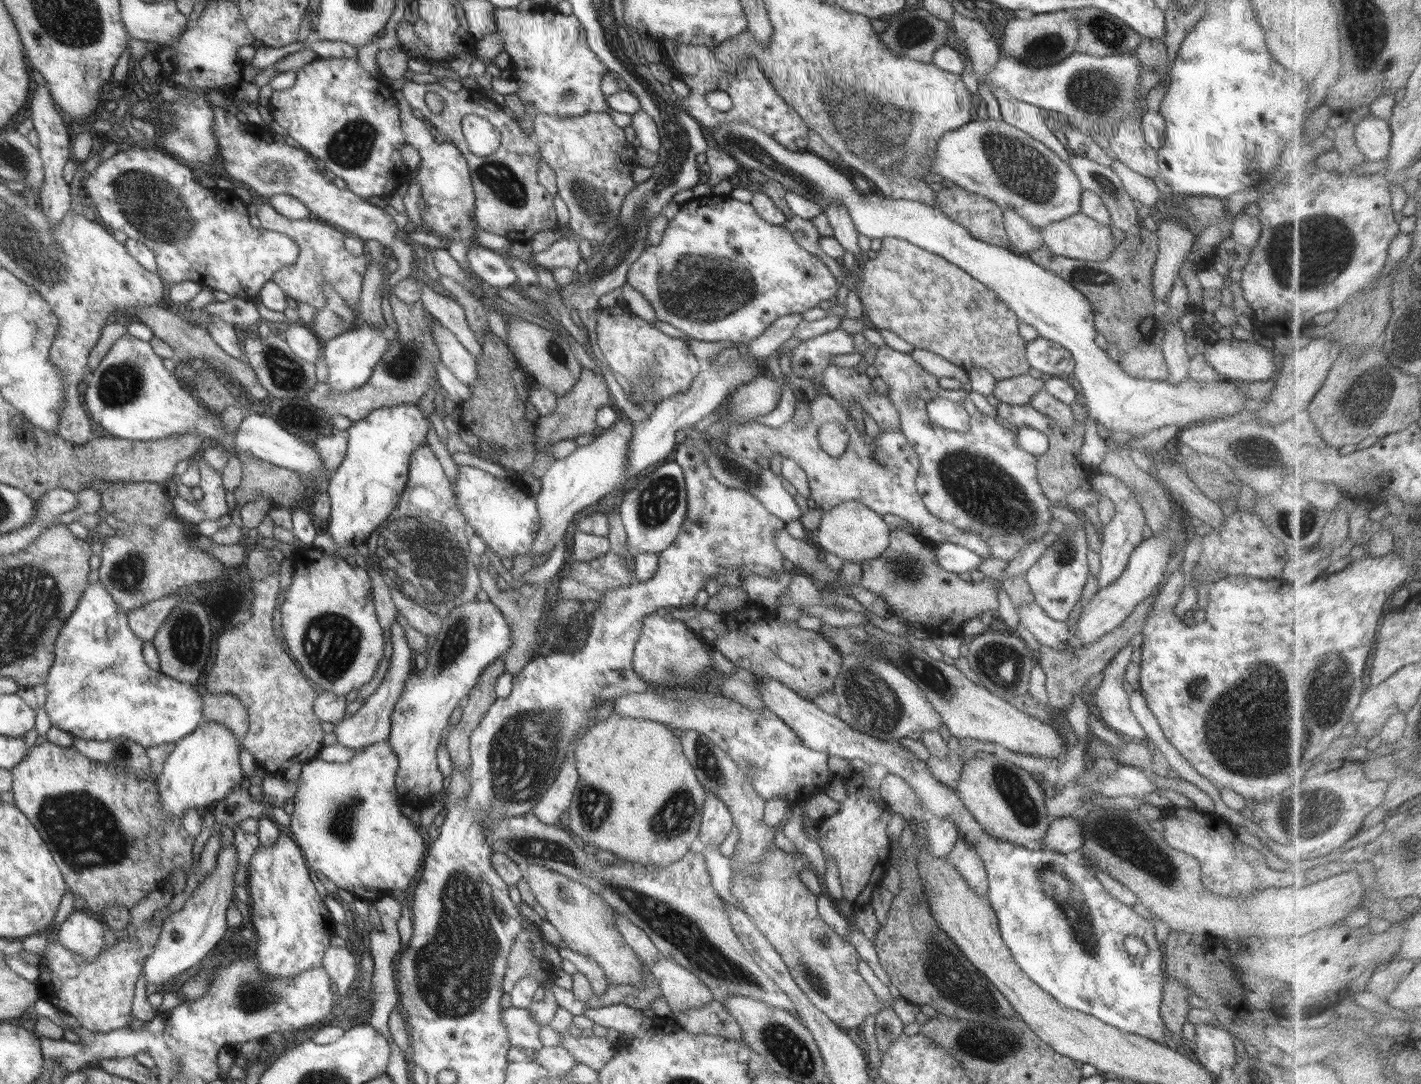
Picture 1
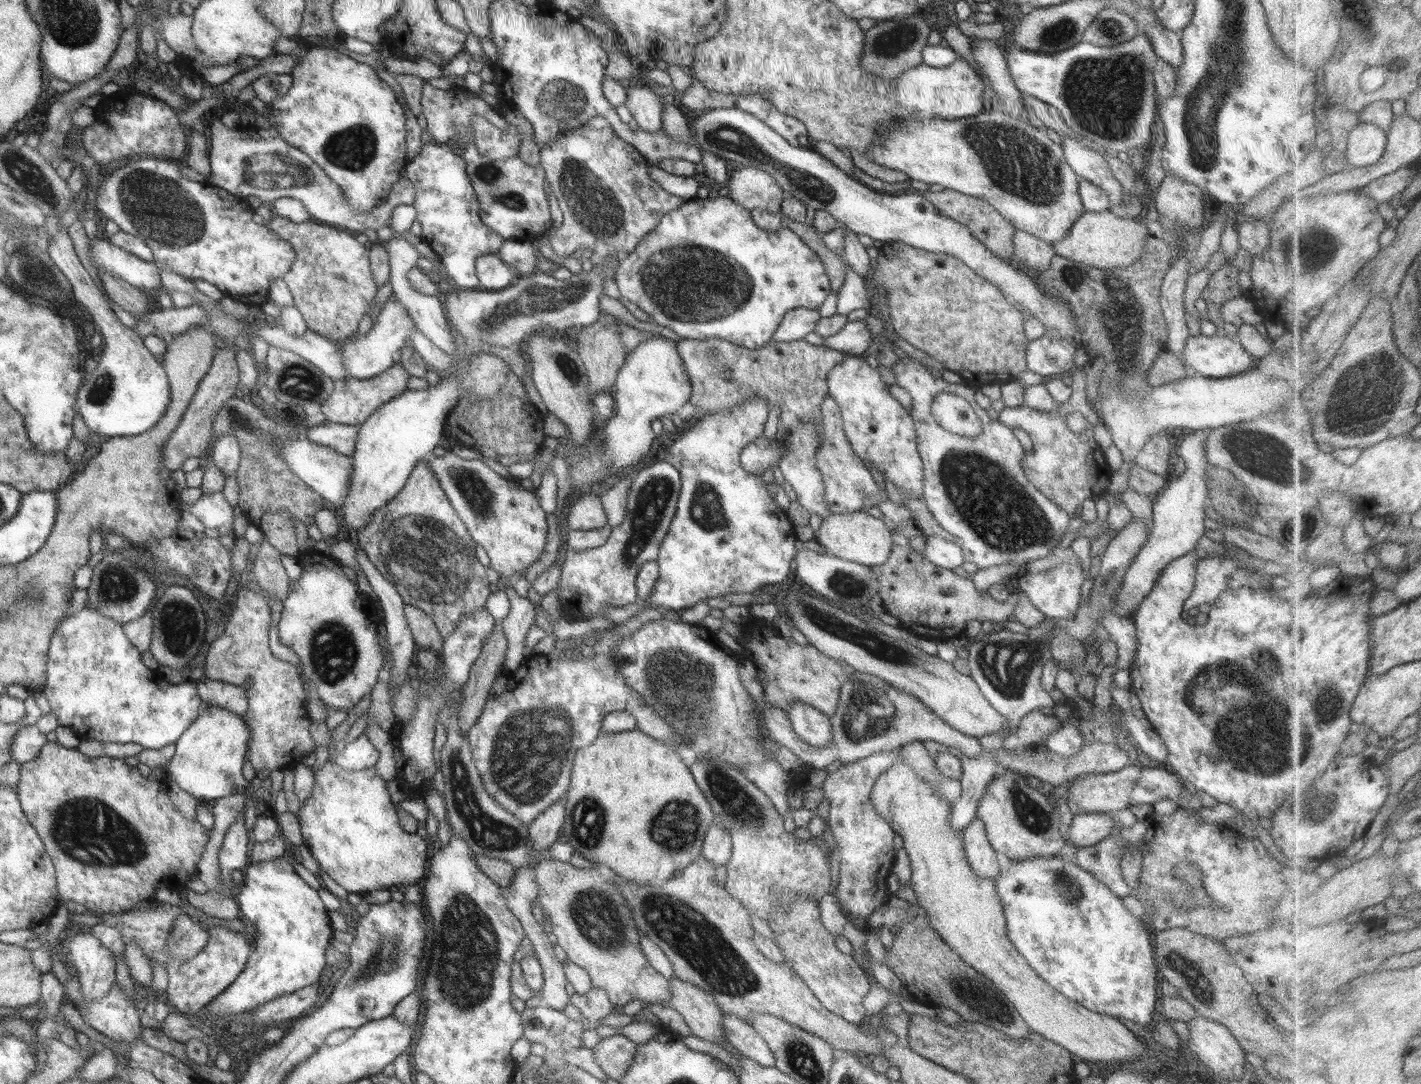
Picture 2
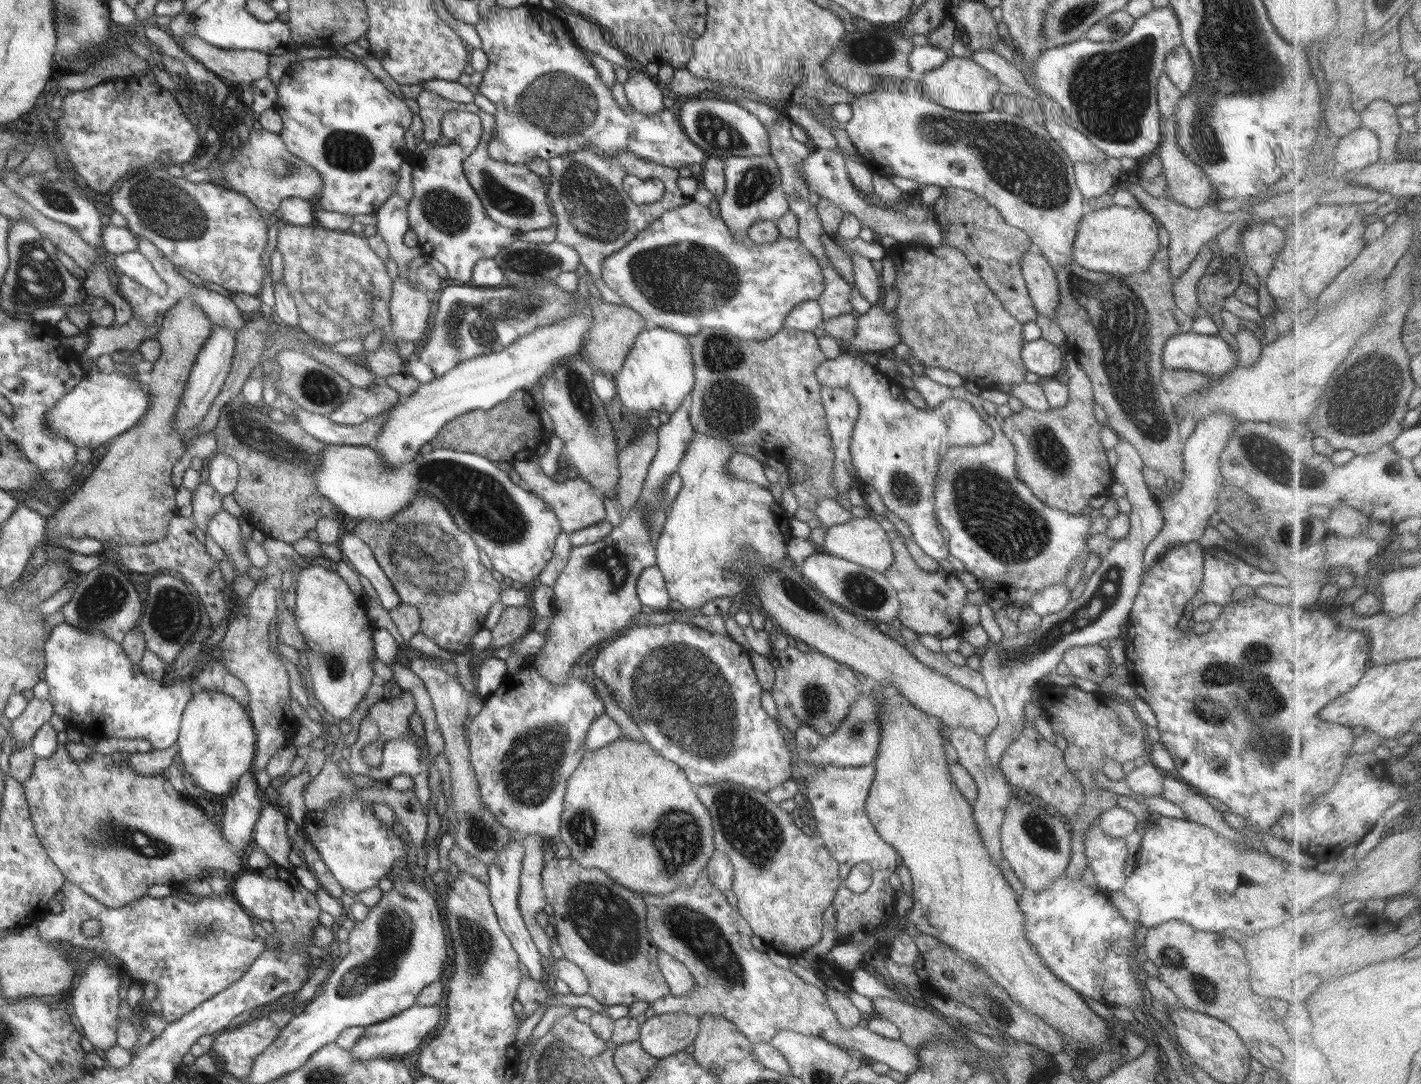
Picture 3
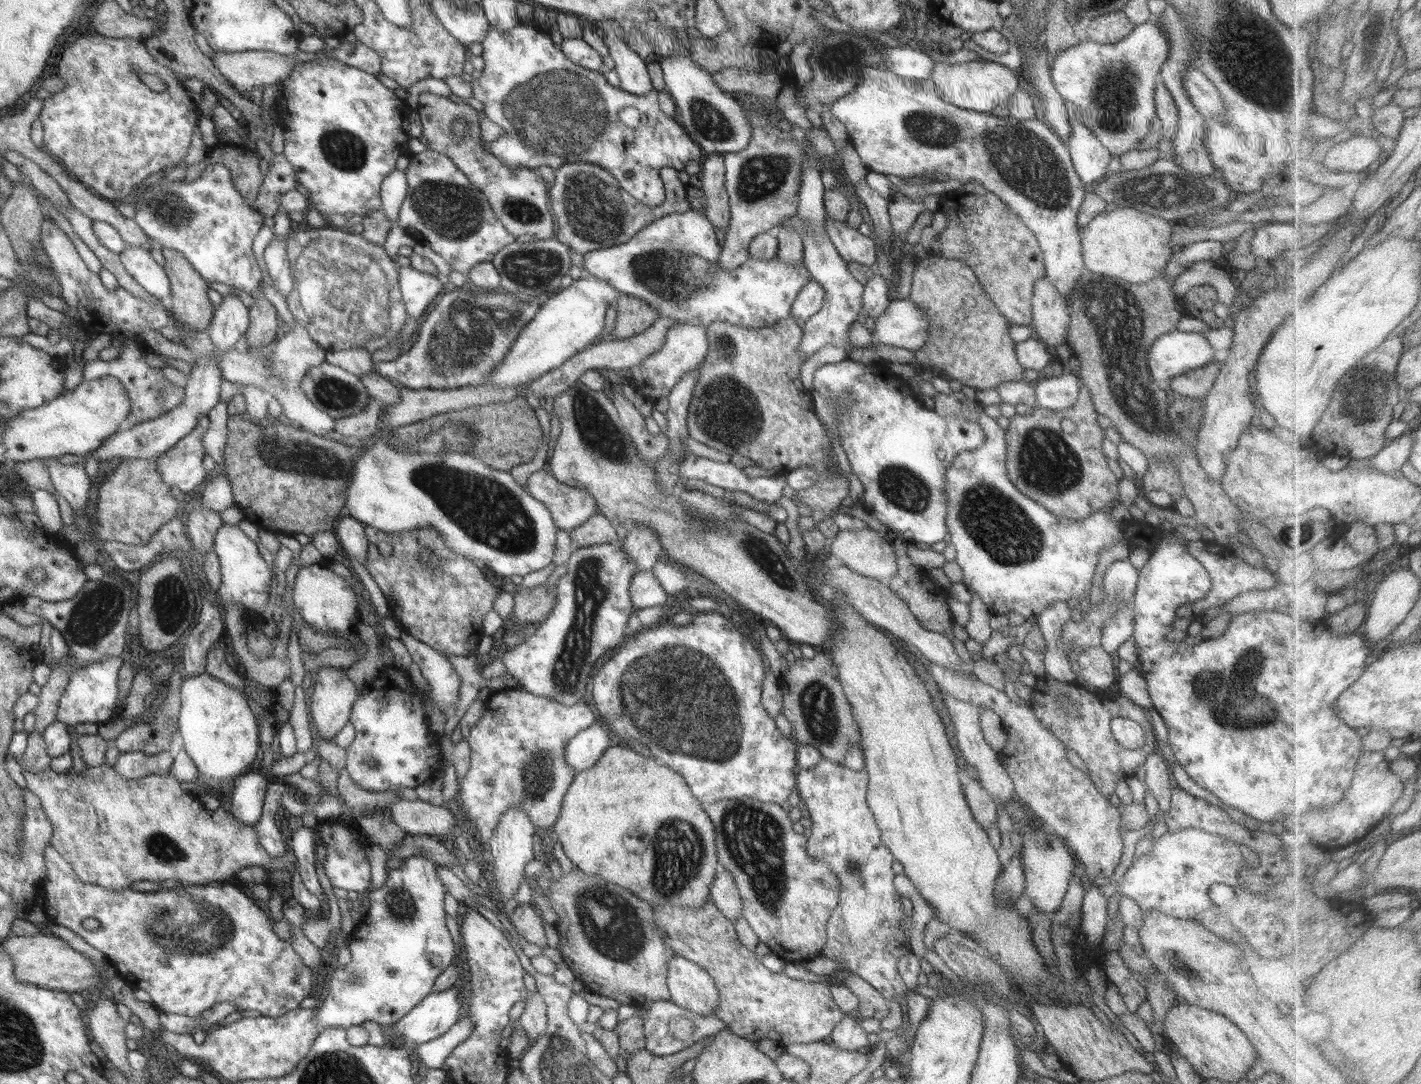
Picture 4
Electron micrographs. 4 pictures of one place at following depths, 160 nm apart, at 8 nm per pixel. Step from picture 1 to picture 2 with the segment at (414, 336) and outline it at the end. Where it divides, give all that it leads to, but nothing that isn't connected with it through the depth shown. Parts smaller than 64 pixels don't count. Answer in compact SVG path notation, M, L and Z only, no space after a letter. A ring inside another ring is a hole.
M399 362L399 364L391 366L386 372L374 378L336 380L332 394L321 403L321 412L325 414L326 421L359 427L359 425L364 425L364 422L367 422L367 419L375 413L375 410L379 409L379 406L408 390L406 383L409 377L411 376L408 371Z

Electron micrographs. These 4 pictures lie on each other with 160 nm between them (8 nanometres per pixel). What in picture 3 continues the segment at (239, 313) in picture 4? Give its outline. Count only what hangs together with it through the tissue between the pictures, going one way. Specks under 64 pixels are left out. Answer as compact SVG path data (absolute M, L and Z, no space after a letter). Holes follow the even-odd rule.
M216 325L211 336L207 338L206 344L200 349L198 360L191 370L190 380L187 382L187 388L184 389L182 401L180 401L179 409L176 411L174 427L178 429L178 433L184 434L204 421L204 416L208 414L211 404L221 393L222 385L231 369L235 346L235 332L228 327Z

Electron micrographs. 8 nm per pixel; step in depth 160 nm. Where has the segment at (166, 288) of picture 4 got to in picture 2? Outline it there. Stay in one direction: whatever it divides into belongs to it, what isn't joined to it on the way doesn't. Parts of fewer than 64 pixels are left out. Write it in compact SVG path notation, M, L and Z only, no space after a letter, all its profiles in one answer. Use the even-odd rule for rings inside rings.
M98 235L91 247L90 256L96 266L104 267L104 270L145 292L163 286L160 268L154 262L146 262L138 255L116 247L104 236Z

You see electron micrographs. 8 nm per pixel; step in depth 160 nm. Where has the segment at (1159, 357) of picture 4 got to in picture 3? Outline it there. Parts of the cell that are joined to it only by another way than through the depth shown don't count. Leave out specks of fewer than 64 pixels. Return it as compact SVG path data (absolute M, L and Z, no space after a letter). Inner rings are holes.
M1191 330L1168 338L1161 359L1165 368L1191 370L1211 378L1220 378L1238 367L1237 353L1222 337L1196 334Z

